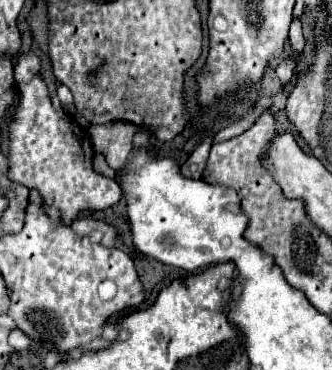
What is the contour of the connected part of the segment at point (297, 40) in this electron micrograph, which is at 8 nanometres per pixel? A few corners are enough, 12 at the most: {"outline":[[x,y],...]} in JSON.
{"outline":[[291,21],[289,41],[295,53],[303,51],[305,39],[301,35],[301,21]]}

